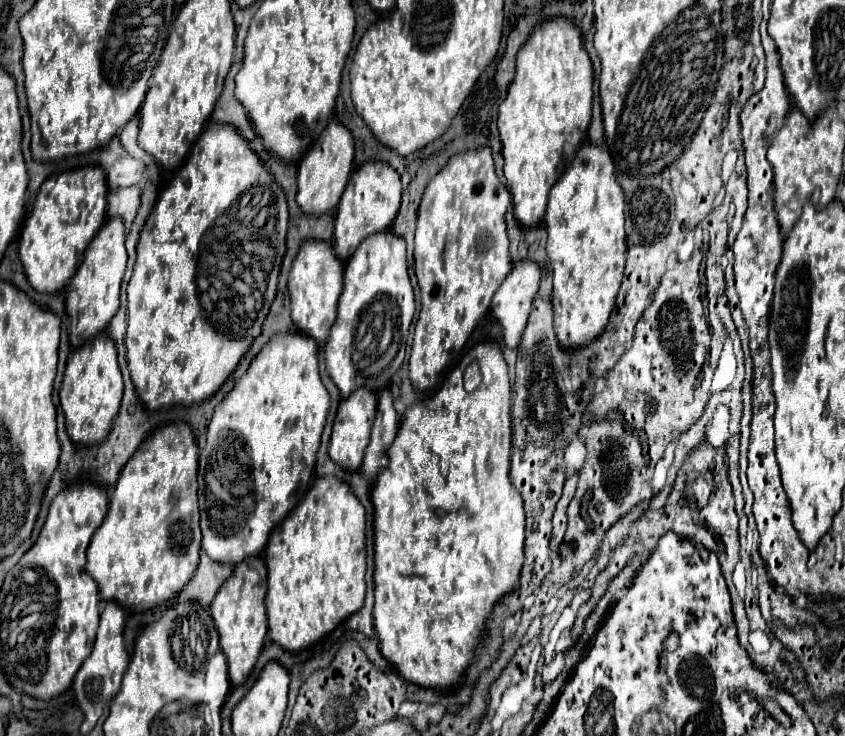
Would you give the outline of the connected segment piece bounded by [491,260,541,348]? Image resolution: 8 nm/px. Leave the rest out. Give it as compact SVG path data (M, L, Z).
M519 262L493 296L491 312L503 328L507 348L517 348L521 342L533 298L539 290L539 280L541 270L535 262Z

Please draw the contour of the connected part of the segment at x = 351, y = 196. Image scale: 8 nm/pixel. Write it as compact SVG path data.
M367 162L363 164L363 168L355 170L343 192L343 200L335 210L335 230L333 230L335 256L347 262L367 236L391 230L399 206L401 206L401 180L395 168L391 168L389 164Z

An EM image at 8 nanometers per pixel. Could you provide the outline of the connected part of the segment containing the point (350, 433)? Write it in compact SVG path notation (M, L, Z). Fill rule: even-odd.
M359 388L359 392L353 392L347 400L343 400L339 404L337 418L335 418L335 424L333 424L331 444L329 444L329 456L337 466L341 466L349 472L359 472L361 470L363 452L369 444L375 412L377 412L377 394L367 390L367 388Z

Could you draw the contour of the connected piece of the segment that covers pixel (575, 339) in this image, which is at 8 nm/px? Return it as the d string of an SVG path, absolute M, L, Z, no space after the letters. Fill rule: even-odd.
M585 142L575 158L571 160L571 164L565 168L563 176L555 182L555 186L551 188L551 194L549 194L549 204L547 204L547 214L545 214L545 228L549 232L549 238L547 238L547 256L551 260L551 268L553 268L553 320L555 320L555 334L557 334L557 340L561 344L561 348L565 350L575 350L583 344L591 344L607 326L609 322L609 316L615 308L615 298L617 298L617 292L619 292L619 286L621 286L621 280L623 280L623 270L625 270L625 252L627 252L627 239L625 231L625 202L623 202L623 190L615 178L615 166L613 166L613 160L609 156L607 150L599 148L599 146L593 146L589 142Z

